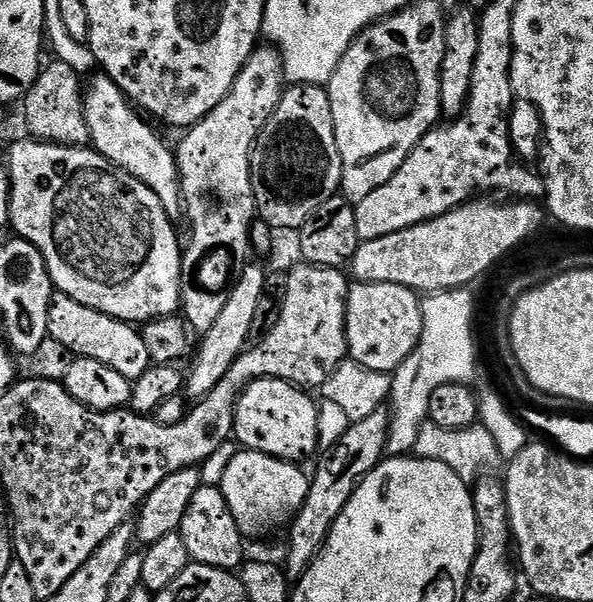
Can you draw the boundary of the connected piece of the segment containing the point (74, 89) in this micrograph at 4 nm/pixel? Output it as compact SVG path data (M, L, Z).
M53 60L41 70L39 77L22 100L28 133L39 142L60 146L87 146L89 126L86 125L82 81L76 71L62 62Z

